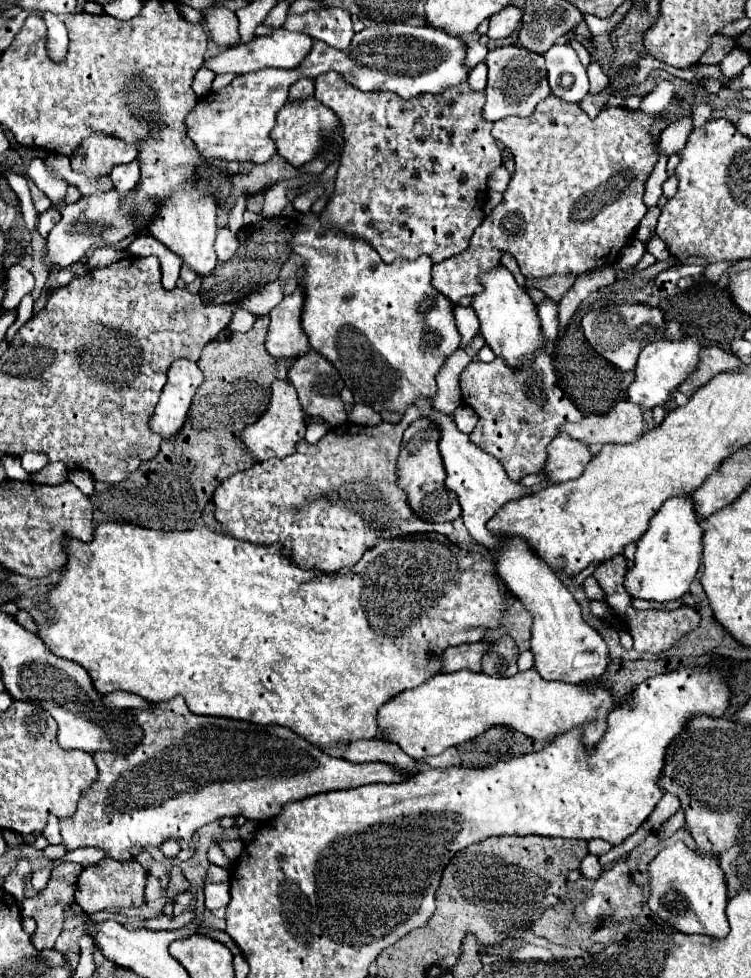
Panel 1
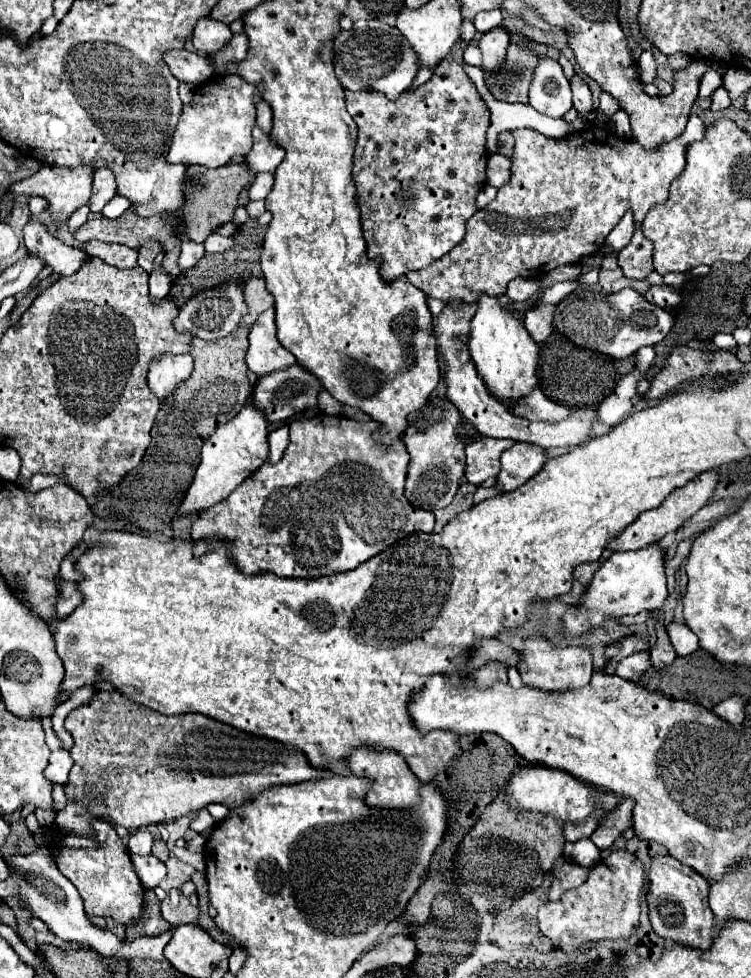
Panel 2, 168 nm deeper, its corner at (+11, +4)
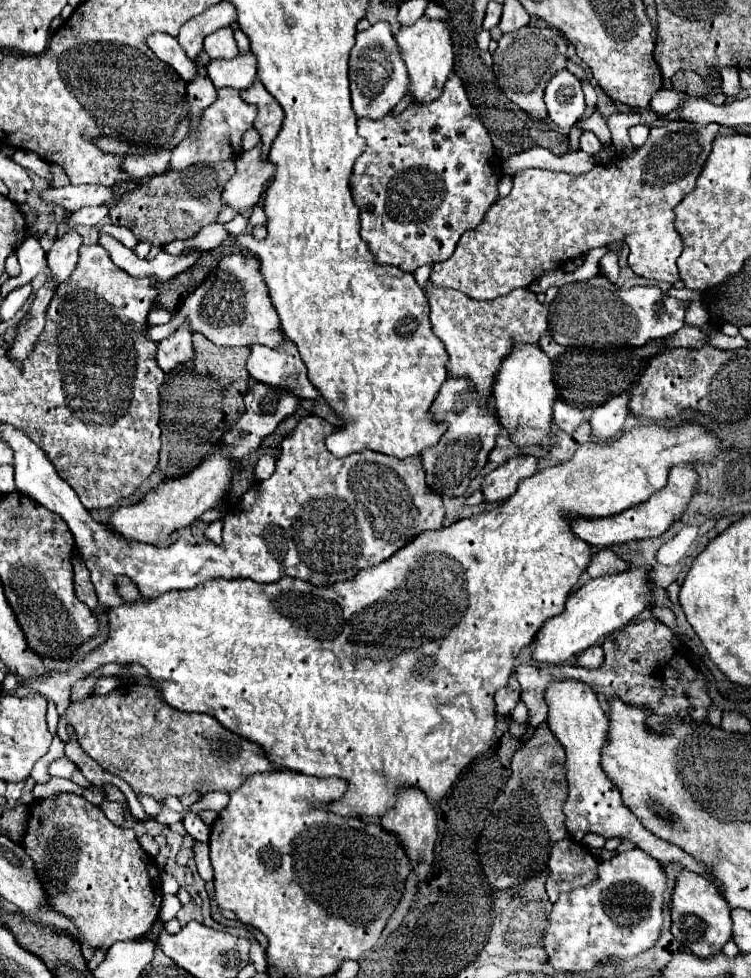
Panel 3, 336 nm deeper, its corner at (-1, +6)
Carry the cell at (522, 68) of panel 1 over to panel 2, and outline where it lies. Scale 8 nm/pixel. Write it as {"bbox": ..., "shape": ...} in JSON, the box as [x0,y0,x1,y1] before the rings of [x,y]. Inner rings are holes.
{"bbox":[479,27,509,73],"shape":[[[493,27],[487,31],[481,41],[479,49],[483,53],[483,71],[499,73],[505,63],[505,49],[509,47],[509,33],[503,27]]]}

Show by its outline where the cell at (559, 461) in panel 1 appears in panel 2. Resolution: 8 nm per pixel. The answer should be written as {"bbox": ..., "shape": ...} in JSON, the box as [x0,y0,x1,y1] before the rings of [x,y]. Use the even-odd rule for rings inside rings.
{"bbox":[495,443,547,491],"shape":[[[515,443],[501,455],[501,473],[495,487],[499,491],[515,491],[529,477],[533,477],[547,461],[545,449],[529,443]]]}

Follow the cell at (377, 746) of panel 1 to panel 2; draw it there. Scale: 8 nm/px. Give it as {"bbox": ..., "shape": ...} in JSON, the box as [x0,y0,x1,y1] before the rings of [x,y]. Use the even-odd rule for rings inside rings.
{"bbox":[349,749,421,811],"shape":[[[355,749],[349,757],[349,769],[357,777],[365,777],[371,781],[371,787],[365,795],[365,805],[375,809],[395,809],[395,811],[407,811],[421,803],[421,783],[411,773],[405,759],[401,759],[395,751],[373,751],[373,749]]]}

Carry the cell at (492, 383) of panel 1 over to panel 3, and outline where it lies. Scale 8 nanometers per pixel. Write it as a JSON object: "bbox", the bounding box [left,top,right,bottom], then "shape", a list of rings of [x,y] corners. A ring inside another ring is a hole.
{"bbox":[553,401,583,433],"shape":[[[555,401],[555,405],[553,405],[553,423],[557,427],[571,433],[581,425],[581,421],[583,421],[583,413],[579,409],[573,409],[563,401]]]}

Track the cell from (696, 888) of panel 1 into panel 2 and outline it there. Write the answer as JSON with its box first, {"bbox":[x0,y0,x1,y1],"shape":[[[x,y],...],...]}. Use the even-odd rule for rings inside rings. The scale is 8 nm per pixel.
{"bbox":[649,855,715,949],"shape":[[[657,855],[649,869],[649,917],[655,933],[665,941],[673,941],[679,945],[687,945],[693,949],[709,949],[715,933],[715,917],[709,909],[709,881],[701,879],[693,869],[679,863],[671,855]]]}

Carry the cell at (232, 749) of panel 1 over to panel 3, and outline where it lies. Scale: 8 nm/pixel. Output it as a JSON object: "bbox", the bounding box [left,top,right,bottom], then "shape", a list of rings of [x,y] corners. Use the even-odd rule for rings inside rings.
{"bbox":[59,683,279,801],"shape":[[[127,683],[119,685],[107,695],[91,695],[83,701],[75,701],[67,707],[65,715],[61,715],[59,723],[69,723],[75,727],[83,751],[95,759],[103,771],[125,779],[137,795],[149,795],[155,801],[161,801],[169,795],[205,795],[211,791],[233,793],[233,789],[241,787],[249,775],[269,773],[273,769],[279,771],[279,767],[267,759],[267,753],[261,745],[227,731],[211,715],[185,713],[165,705],[151,685]]]}

